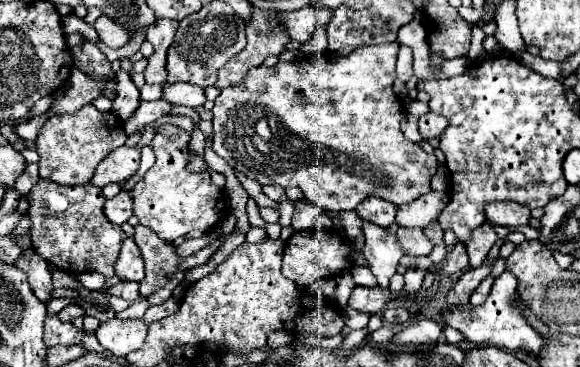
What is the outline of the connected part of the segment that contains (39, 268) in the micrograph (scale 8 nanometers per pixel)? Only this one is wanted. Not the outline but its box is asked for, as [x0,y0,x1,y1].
[16,249,54,303]

